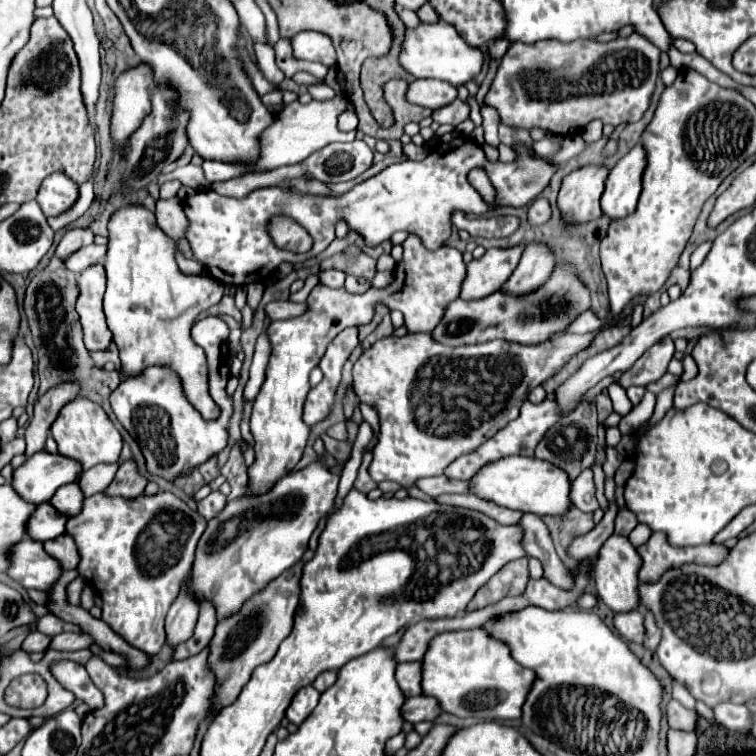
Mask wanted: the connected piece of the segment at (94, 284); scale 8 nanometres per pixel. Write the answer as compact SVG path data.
M87 272L77 276L79 298L77 314L85 334L85 346L89 352L105 350L113 342L113 334L105 324L103 314L103 294L105 294L105 276L87 276Z

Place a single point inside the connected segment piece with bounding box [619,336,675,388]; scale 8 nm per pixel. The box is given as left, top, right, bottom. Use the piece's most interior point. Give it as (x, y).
(652, 365)

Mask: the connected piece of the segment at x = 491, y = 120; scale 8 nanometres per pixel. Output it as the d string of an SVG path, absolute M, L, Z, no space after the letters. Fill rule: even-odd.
M491 60L491 62L489 62L489 74L487 74L485 82L481 84L481 88L479 88L479 92L477 92L477 102L479 102L480 113L483 118L482 126L484 129L485 142L498 148L500 144L498 137L499 114L497 114L495 108L489 108L489 106L485 104L485 94L487 94L489 86L491 86L491 80L493 80L493 76L495 76L495 70L497 70L497 62Z

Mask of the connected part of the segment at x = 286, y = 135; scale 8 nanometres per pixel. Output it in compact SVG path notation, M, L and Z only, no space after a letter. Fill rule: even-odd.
M343 94L331 100L311 100L309 104L301 104L299 100L285 106L285 110L275 116L275 122L267 132L263 132L261 156L255 170L273 170L285 164L303 162L313 152L321 150L331 142L351 142L355 140L355 132L341 132L337 128L337 116L346 110L347 98Z

